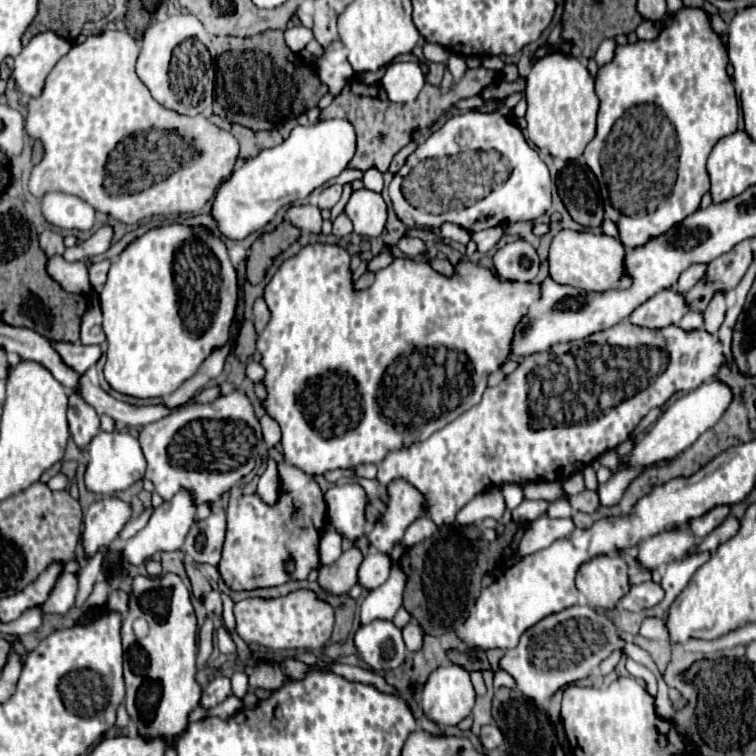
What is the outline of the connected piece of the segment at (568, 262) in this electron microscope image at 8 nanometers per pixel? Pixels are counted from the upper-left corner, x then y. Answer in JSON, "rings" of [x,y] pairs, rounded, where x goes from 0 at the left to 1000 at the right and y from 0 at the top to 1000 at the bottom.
{"rings":[[[743,303],[728,324],[728,366],[735,374],[757,377],[772,385],[810,385],[810,382],[825,382],[836,377],[836,366],[825,356],[825,337],[828,329],[820,316],[804,313],[799,308],[762,308],[754,303]]]}

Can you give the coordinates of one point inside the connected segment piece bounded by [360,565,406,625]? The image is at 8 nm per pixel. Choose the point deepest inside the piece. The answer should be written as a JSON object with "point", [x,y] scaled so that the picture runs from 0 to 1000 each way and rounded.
{"point":[505,798]}

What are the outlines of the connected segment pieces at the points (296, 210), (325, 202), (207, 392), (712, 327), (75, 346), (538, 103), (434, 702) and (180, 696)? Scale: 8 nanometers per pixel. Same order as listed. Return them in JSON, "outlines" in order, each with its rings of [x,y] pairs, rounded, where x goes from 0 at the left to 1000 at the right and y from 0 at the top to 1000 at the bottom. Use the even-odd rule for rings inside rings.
{"outlines":[[[[389,271],[381,276],[378,290],[407,308],[423,308],[426,300],[426,287],[423,287],[423,276],[413,274],[413,271]]],[[[439,245],[439,247],[429,250],[429,253],[423,255],[421,274],[423,274],[423,276],[439,276],[439,274],[447,269],[450,258],[452,258],[452,245]]],[[[280,509],[280,512],[272,512],[265,522],[262,522],[262,528],[254,528],[251,533],[278,533],[278,530],[283,530],[283,528],[288,528],[294,520],[291,520],[291,512],[288,509]]],[[[944,390],[944,396],[939,398],[937,409],[931,411],[931,430],[929,435],[939,443],[947,443],[955,425],[958,425],[958,414],[960,414],[960,403],[958,403],[958,390]]],[[[69,451],[69,459],[79,470],[82,480],[98,488],[101,493],[114,491],[132,475],[130,456],[108,456],[108,454],[87,454],[87,451]]],[[[730,70],[717,78],[712,78],[701,99],[696,102],[696,134],[698,134],[698,147],[696,147],[696,160],[698,160],[698,181],[712,197],[722,197],[730,208],[738,210],[765,210],[775,192],[786,184],[788,179],[788,149],[791,149],[791,128],[786,120],[786,104],[778,97],[778,91],[759,75],[749,75],[743,70]]],[[[579,882],[569,890],[553,935],[579,959],[606,959],[622,946],[627,922],[622,893],[611,882]]],[[[230,758],[212,763],[177,763],[172,784],[172,806],[161,827],[164,853],[164,898],[167,898],[167,940],[172,956],[167,972],[185,972],[190,978],[217,978],[222,988],[233,985],[233,978],[249,964],[249,946],[265,930],[267,909],[259,903],[259,813],[251,798],[251,784],[241,766]],[[190,819],[196,837],[180,843],[175,835],[177,821]]]]}

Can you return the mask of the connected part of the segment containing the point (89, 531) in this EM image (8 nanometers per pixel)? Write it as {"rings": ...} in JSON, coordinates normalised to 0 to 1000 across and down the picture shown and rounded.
{"rings":[[[138,657],[122,665],[111,684],[108,705],[108,724],[114,739],[122,739],[135,724],[143,724],[156,710],[172,681],[172,668],[151,657]]]}

